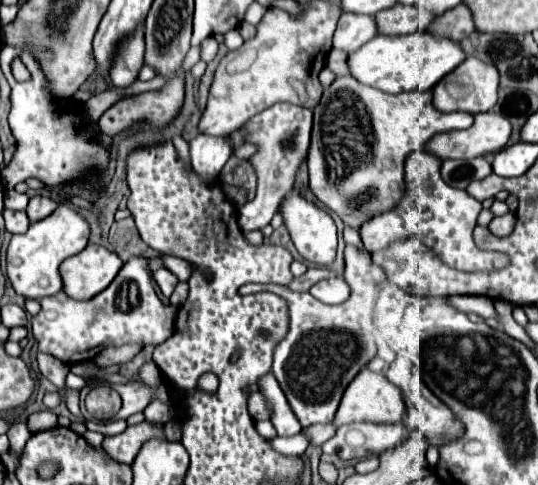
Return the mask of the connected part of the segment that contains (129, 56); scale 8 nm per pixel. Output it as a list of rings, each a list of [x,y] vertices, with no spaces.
[[[136,30],[120,50],[110,70],[112,84],[118,88],[128,88],[136,82],[140,68],[144,66],[144,32]]]

